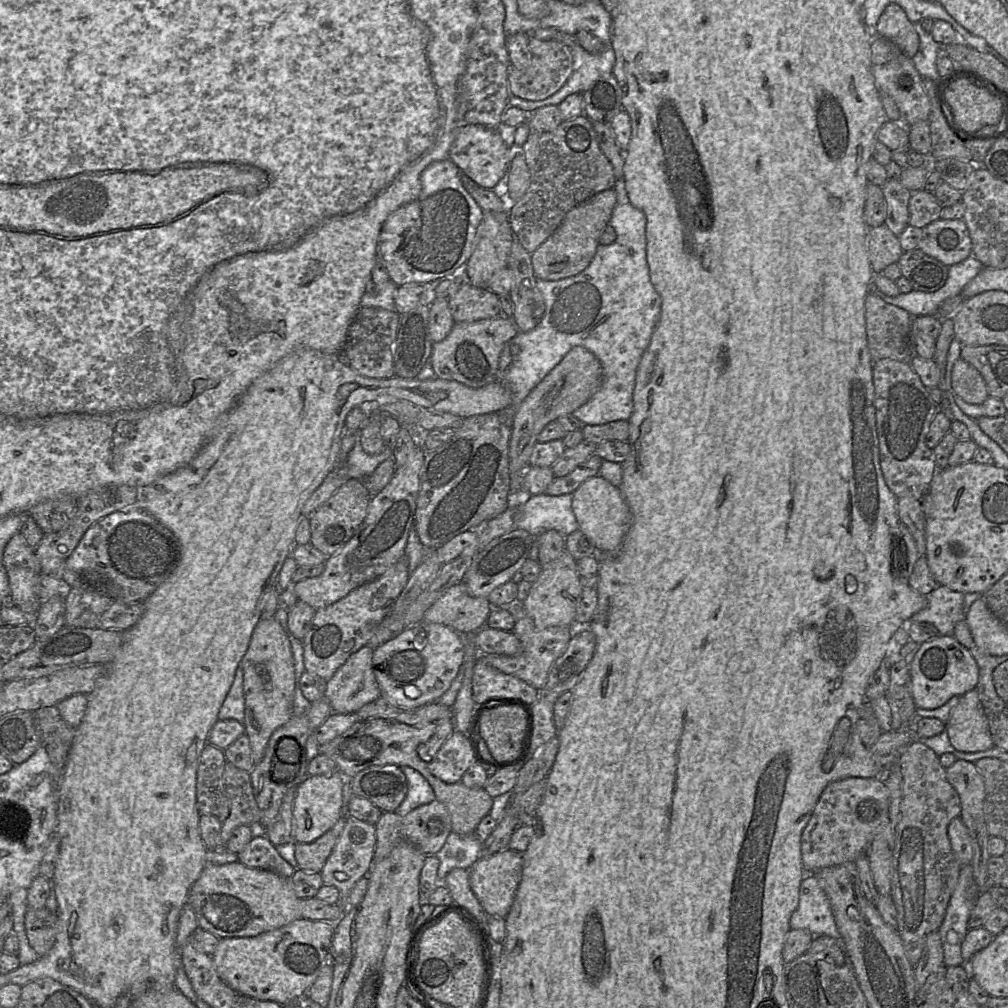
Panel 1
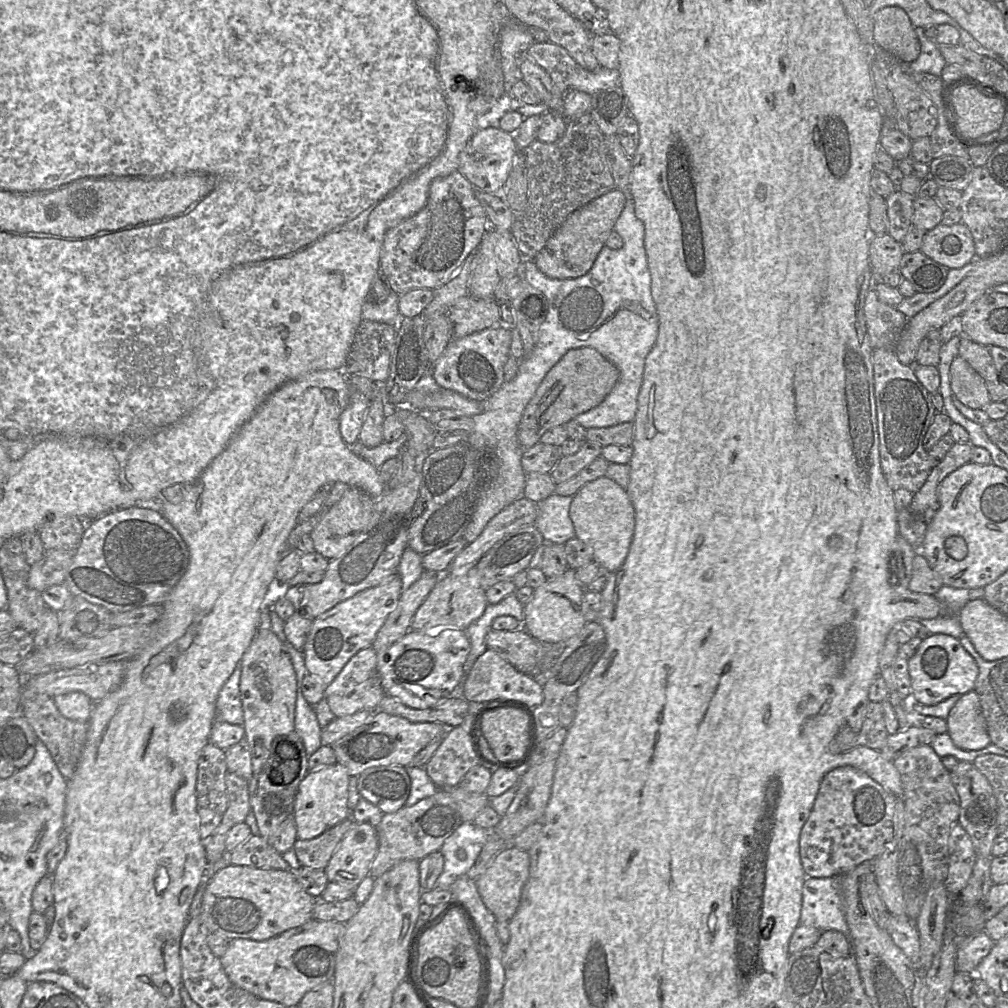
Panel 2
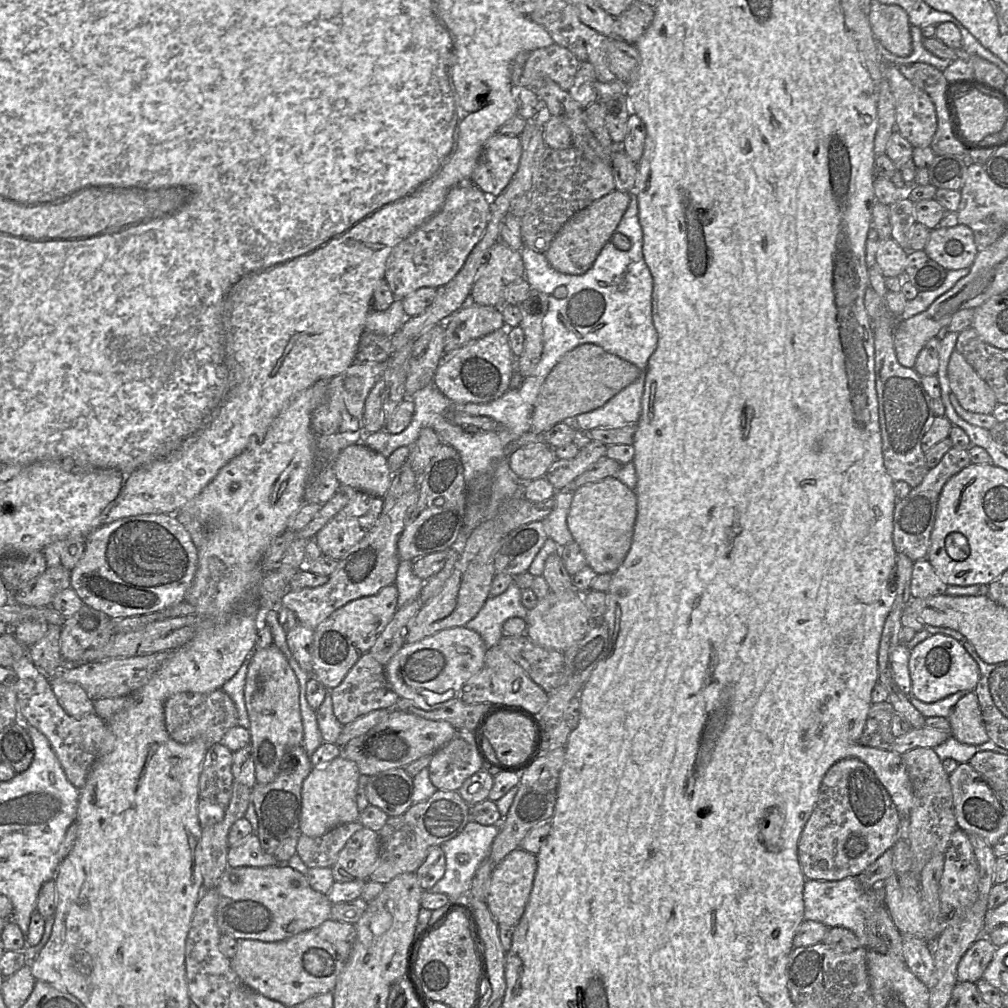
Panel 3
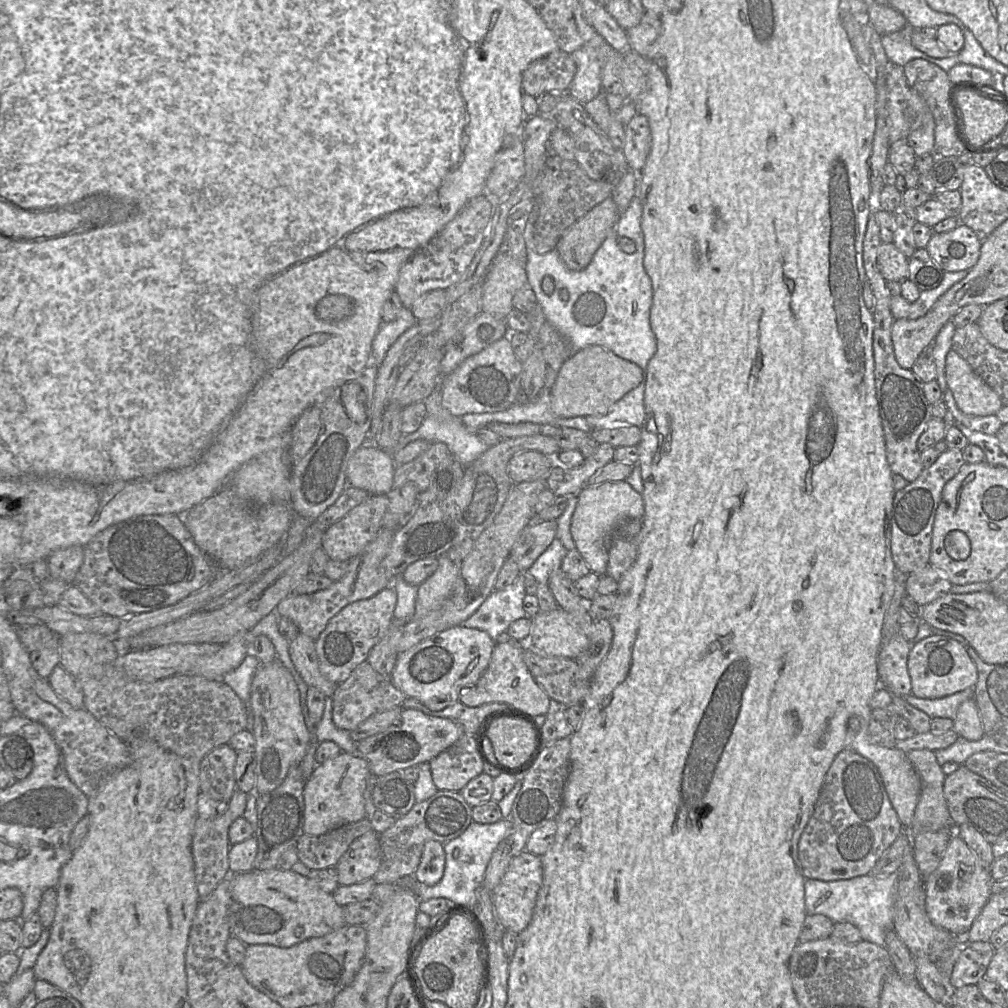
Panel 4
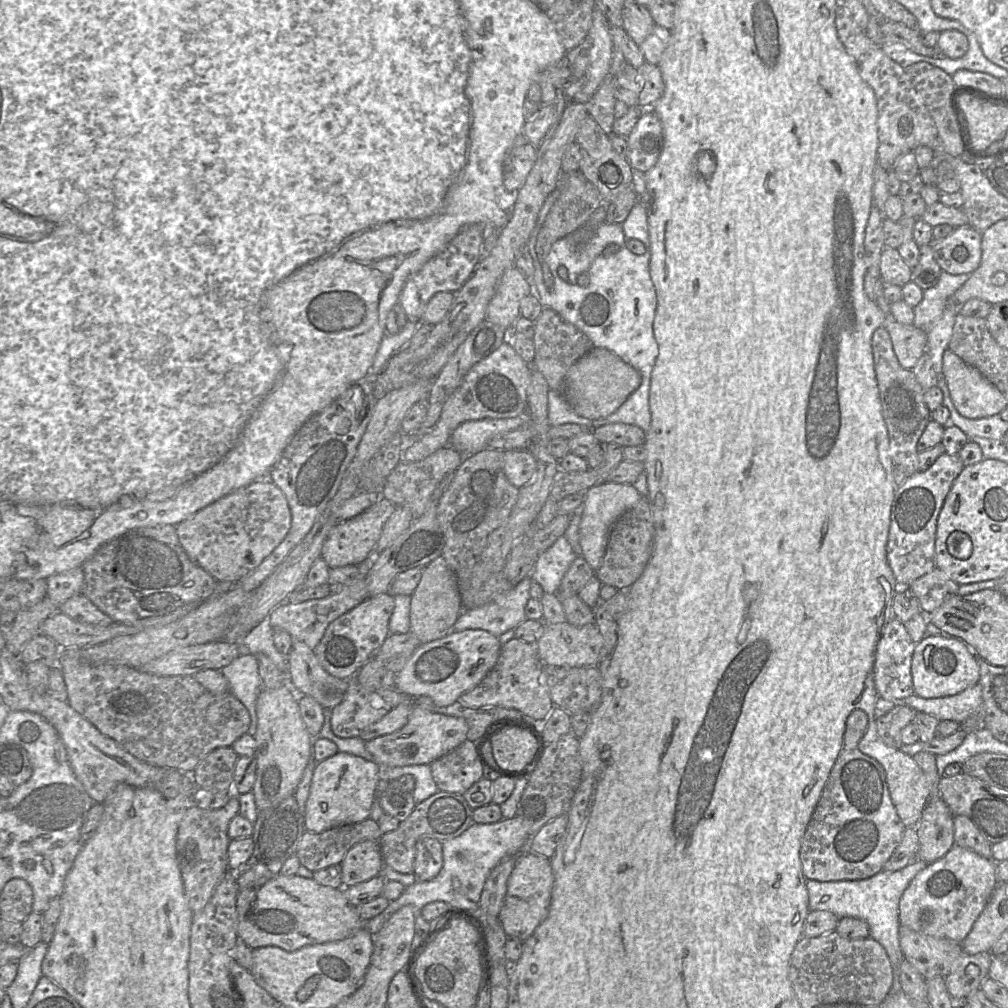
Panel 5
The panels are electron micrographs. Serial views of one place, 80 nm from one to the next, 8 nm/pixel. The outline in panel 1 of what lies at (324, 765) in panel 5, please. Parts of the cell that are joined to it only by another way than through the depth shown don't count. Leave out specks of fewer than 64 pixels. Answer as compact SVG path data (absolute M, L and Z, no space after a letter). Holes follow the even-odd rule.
M338 771L331 775L306 776L297 786L293 803L293 832L295 843L311 843L321 837L342 816L343 787L346 778Z

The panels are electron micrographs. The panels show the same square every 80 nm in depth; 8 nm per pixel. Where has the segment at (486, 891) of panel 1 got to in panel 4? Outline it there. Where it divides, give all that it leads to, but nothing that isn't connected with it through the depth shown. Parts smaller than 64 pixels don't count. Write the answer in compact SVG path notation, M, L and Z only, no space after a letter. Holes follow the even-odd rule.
M524 850L512 859L501 882L492 892L497 915L506 930L519 934L528 927L533 917L542 883L543 864L541 856Z

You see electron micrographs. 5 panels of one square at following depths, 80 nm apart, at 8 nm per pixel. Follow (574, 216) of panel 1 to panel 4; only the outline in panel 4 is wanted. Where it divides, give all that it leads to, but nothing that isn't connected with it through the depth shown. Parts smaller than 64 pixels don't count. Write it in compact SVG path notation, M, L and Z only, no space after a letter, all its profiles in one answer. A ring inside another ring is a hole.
M609 196L567 229L555 247L565 266L574 271L586 268L603 241L614 231L619 217L617 206Z

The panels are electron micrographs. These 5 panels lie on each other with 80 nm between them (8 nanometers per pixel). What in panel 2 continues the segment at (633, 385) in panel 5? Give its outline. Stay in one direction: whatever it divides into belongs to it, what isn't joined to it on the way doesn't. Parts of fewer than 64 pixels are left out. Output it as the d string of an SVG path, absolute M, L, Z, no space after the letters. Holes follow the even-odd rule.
M592 347L570 349L548 371L537 388L534 396L525 407L518 427L518 440L523 449L534 446L540 442L541 436L551 428L565 425L577 415L599 405L612 391L619 379L619 370L607 358Z

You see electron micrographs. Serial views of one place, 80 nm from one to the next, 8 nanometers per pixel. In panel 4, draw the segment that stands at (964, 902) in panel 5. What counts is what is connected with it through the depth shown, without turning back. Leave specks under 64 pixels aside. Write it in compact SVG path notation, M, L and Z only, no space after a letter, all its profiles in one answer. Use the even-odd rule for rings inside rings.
M955 833L937 869L924 878L926 911L930 920L956 937L965 937L989 900L993 882L990 870L983 866L978 856Z

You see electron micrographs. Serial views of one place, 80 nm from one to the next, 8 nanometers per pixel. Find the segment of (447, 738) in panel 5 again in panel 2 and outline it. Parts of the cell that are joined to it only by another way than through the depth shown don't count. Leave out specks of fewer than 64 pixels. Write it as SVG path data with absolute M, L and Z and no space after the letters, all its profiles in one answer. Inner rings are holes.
M376 711L360 727L340 738L333 744L337 762L344 765L351 776L358 776L364 770L378 766L412 765L417 753L436 737L443 737L447 727L438 722L411 722L401 716Z

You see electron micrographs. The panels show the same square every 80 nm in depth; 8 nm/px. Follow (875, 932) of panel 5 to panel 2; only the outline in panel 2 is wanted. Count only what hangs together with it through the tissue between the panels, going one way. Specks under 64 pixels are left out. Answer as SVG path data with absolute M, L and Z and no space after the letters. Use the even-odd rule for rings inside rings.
M806 877L802 888L800 925L824 932L836 930L851 942L846 923L838 878Z

